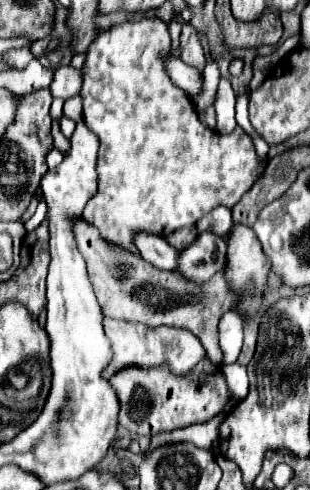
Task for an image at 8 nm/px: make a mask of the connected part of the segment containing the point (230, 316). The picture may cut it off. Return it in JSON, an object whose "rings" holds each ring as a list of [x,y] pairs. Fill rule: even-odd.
{"rings":[[[225,313],[219,321],[219,343],[223,349],[223,363],[233,363],[243,345],[243,321],[237,313]]]}

